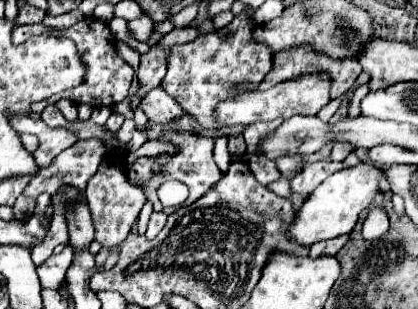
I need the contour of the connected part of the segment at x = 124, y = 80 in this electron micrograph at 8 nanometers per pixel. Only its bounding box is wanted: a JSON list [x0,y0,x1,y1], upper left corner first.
[32,20,134,114]

